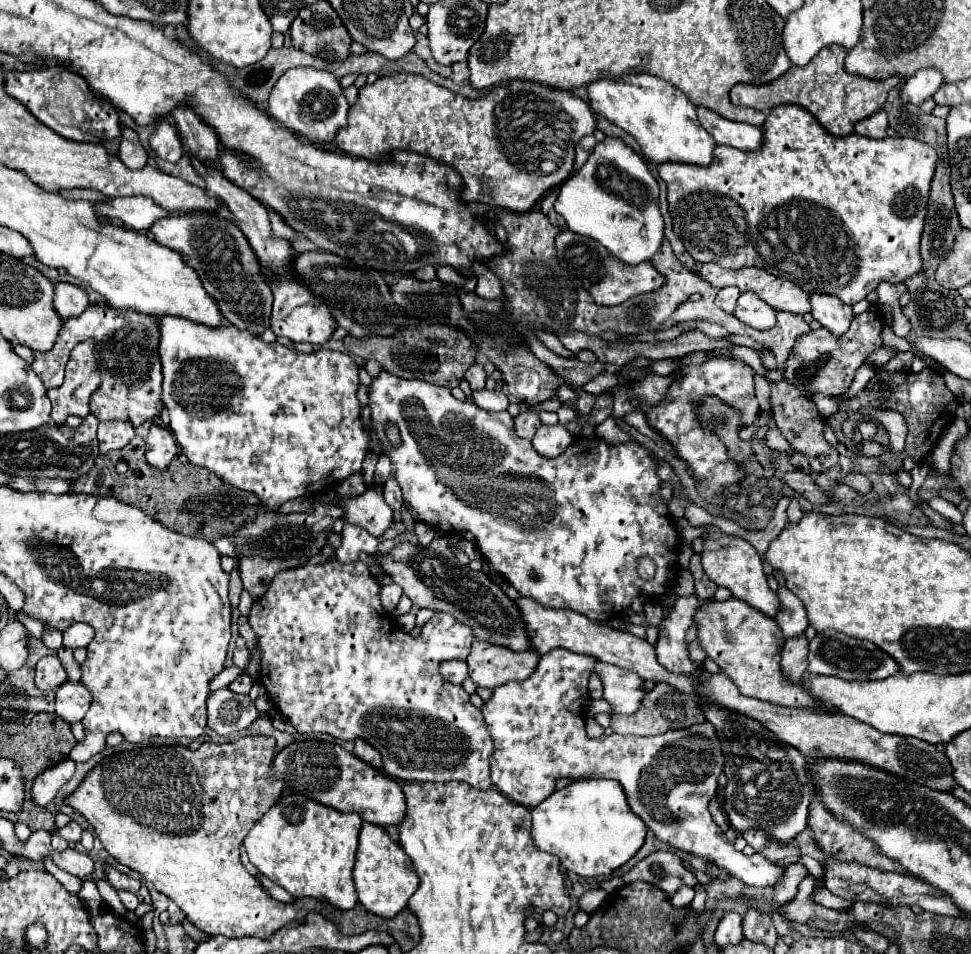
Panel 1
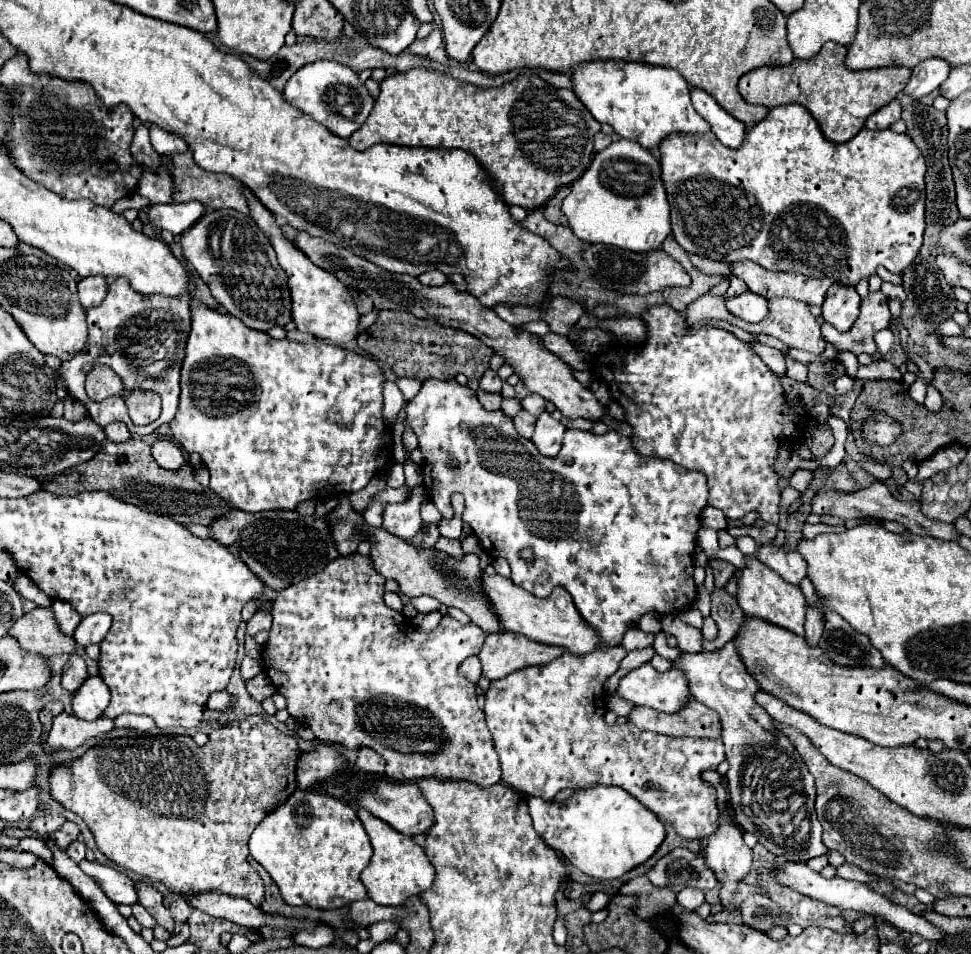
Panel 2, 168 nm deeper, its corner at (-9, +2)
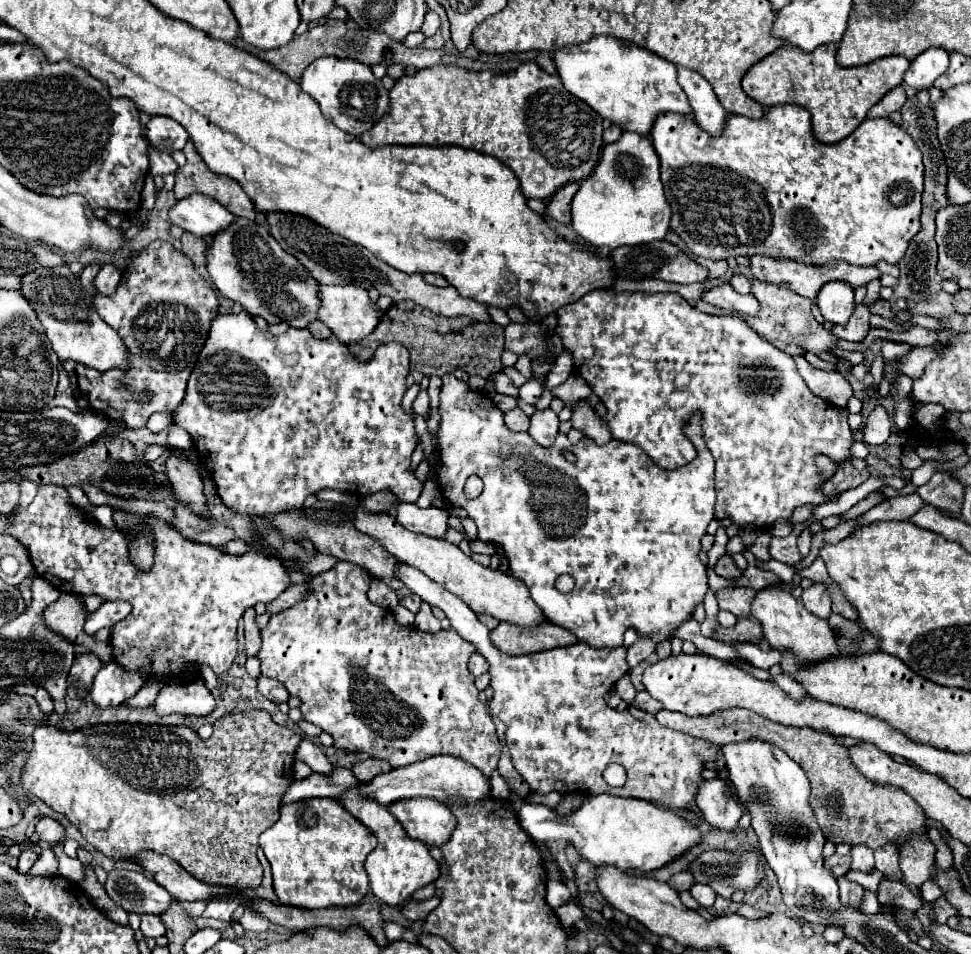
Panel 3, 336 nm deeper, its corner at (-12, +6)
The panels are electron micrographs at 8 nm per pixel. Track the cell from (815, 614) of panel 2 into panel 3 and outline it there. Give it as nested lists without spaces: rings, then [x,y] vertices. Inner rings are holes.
[[[822,582],[812,584],[812,588],[804,590],[802,594],[804,606],[808,612],[816,614],[818,618],[828,618],[830,616],[830,594],[828,594],[828,586]]]

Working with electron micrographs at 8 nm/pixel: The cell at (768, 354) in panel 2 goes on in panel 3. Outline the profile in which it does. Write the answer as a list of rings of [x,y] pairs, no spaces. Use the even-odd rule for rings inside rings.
[[[794,356],[796,368],[800,372],[800,376],[804,378],[804,382],[808,384],[808,388],[818,396],[822,396],[824,400],[838,404],[838,406],[846,406],[848,400],[852,398],[852,386],[850,382],[840,374],[840,372],[824,372],[818,370],[814,366],[810,366],[804,356]]]

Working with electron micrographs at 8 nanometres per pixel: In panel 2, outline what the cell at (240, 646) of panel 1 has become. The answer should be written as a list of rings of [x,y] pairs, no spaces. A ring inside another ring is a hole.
[[[257,612],[249,622],[247,622],[247,636],[255,636],[261,630],[269,630],[271,628],[271,614],[263,614]]]

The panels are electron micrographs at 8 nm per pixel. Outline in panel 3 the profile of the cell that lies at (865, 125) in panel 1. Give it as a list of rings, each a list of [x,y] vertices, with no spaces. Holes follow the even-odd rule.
[[[896,86],[892,88],[892,92],[888,92],[870,112],[868,112],[868,118],[886,118],[890,112],[896,112],[902,108],[902,104],[906,102],[906,92],[902,86]]]

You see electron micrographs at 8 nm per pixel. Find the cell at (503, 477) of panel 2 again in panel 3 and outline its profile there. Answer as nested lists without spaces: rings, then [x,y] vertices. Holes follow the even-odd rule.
[[[446,374],[442,380],[444,380],[442,392],[440,392],[440,416],[442,416],[442,420],[440,420],[440,430],[438,430],[438,448],[440,448],[440,460],[442,460],[442,466],[440,466],[440,472],[438,472],[440,492],[444,492],[444,496],[450,500],[450,504],[464,508],[468,512],[468,518],[472,518],[476,522],[476,526],[478,526],[478,540],[502,544],[502,548],[506,550],[506,556],[508,556],[510,574],[520,578],[528,586],[528,592],[530,592],[532,600],[536,602],[538,608],[544,608],[544,616],[548,616],[548,622],[570,630],[572,634],[578,636],[580,642],[584,642],[588,646],[594,646],[594,648],[616,648],[616,646],[622,646],[624,632],[628,628],[634,628],[638,632],[638,638],[650,638],[654,642],[664,642],[664,640],[672,638],[674,630],[678,626],[682,626],[686,620],[692,618],[696,606],[702,604],[704,594],[708,590],[706,566],[700,562],[698,552],[700,552],[700,540],[706,534],[706,528],[708,528],[710,520],[714,518],[712,508],[714,508],[716,492],[714,492],[714,458],[712,458],[712,454],[708,452],[708,446],[702,440],[700,414],[692,414],[684,427],[684,433],[694,444],[695,448],[698,448],[698,456],[690,464],[686,464],[686,466],[682,466],[682,468],[678,468],[674,472],[668,472],[668,470],[658,468],[652,462],[652,458],[646,456],[646,452],[642,448],[636,448],[636,444],[624,444],[620,440],[610,440],[606,446],[598,446],[598,444],[592,444],[590,438],[582,438],[578,444],[570,444],[566,434],[558,434],[556,442],[552,446],[544,448],[544,446],[536,444],[530,434],[510,432],[506,428],[506,424],[504,424],[502,412],[496,408],[496,404],[490,398],[488,398],[488,404],[486,404],[482,394],[472,392],[470,386],[466,382],[456,380],[454,374]],[[562,448],[574,450],[574,456],[576,456],[574,464],[568,462],[560,454]],[[468,476],[480,476],[482,482],[484,482],[482,494],[478,498],[474,498],[474,500],[468,500],[466,494],[464,494],[464,482],[468,480]],[[560,574],[570,574],[576,580],[576,586],[574,586],[574,590],[570,594],[554,592],[554,580]]]

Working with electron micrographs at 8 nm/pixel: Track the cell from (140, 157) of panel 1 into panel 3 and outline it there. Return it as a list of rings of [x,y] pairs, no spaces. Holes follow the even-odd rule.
[[[150,148],[150,174],[152,176],[164,176],[164,174],[174,174],[178,170],[178,164],[170,154],[160,154],[158,150]]]

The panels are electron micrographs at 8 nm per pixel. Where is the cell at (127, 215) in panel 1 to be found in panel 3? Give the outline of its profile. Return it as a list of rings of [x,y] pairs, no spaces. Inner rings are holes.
[[[192,194],[180,200],[170,210],[170,218],[172,224],[200,238],[216,236],[220,228],[228,228],[228,224],[232,224],[234,220],[234,216],[224,206],[220,206],[216,200],[204,194]]]

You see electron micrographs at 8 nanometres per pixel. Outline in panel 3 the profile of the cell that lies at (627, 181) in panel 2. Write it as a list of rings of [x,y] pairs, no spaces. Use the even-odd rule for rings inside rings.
[[[624,132],[620,140],[606,144],[600,162],[572,200],[572,228],[596,248],[620,248],[662,240],[670,228],[670,206],[660,182],[660,162],[648,136]]]

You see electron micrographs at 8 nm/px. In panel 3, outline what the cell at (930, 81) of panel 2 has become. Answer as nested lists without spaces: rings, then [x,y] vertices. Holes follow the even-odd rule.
[[[928,48],[910,62],[904,82],[912,88],[930,88],[934,80],[948,70],[948,52],[944,48]]]

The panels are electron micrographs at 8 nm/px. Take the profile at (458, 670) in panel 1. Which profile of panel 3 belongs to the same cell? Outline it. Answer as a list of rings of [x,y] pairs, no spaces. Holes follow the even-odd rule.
[[[474,652],[474,654],[470,656],[468,668],[470,668],[470,672],[472,672],[474,676],[482,676],[482,674],[488,672],[488,662],[484,660],[484,656],[480,656],[478,652]]]

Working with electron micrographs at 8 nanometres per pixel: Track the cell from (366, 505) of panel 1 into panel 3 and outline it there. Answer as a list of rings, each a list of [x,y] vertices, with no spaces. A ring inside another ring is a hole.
[[[398,504],[396,520],[412,532],[430,536],[430,538],[444,538],[448,530],[448,512],[438,508],[418,508],[416,504]]]

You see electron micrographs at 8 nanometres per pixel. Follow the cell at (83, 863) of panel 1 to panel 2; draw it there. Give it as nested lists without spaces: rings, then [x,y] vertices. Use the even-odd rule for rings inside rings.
[[[87,858],[79,862],[79,868],[91,876],[101,890],[109,896],[109,900],[113,900],[115,904],[133,904],[137,902],[137,894],[135,894],[135,882],[131,878],[127,878],[123,872],[103,866],[97,860],[89,862]]]

